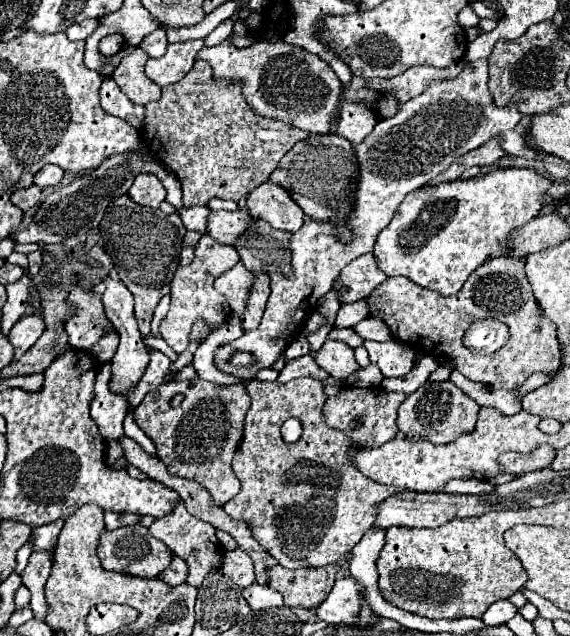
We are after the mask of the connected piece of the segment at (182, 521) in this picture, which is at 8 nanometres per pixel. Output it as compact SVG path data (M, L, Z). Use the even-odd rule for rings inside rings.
M179 503L175 509L173 509L173 515L167 515L167 517L161 517L157 519L151 527L149 527L149 533L153 537L157 537L159 541L163 541L171 551L173 555L181 557L187 567L189 567L189 575L187 575L187 581L189 585L193 587L199 587L201 581L205 579L205 575L213 569L219 569L221 567L221 559L217 557L221 545L215 537L215 527L201 521L201 519L195 519L193 515L189 515L189 511L185 511L185 505Z

